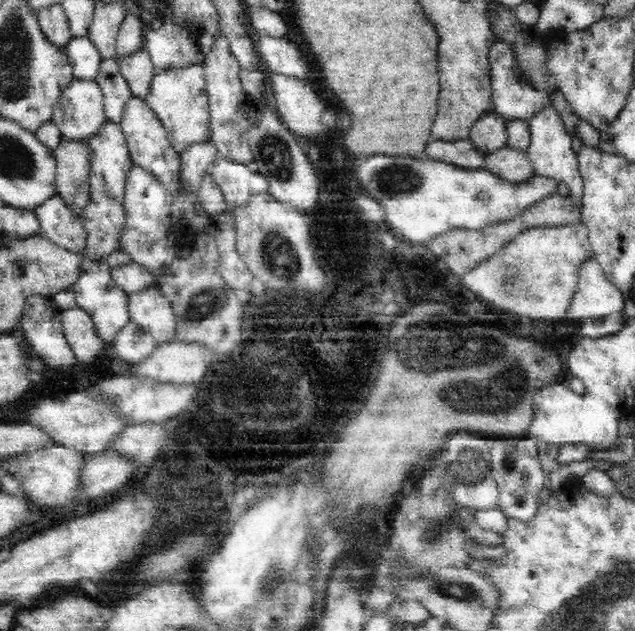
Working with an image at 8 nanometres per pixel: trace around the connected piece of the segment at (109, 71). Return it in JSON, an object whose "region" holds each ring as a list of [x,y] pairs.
{"region":[[[114,59],[101,60],[96,67],[96,75],[93,80],[98,84],[100,94],[102,94],[104,115],[111,122],[118,124],[122,105],[133,93],[128,88],[126,80],[120,75],[118,64]]]}

